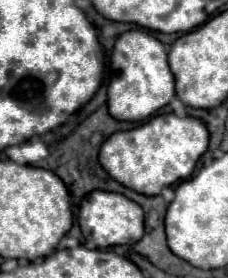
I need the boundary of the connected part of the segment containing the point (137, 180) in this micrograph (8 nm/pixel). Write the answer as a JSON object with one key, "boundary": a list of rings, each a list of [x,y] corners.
{"boundary":[[[158,114],[158,116],[152,116],[148,122],[140,124],[138,128],[132,128],[132,130],[126,130],[126,132],[114,132],[102,144],[98,160],[104,166],[104,170],[114,180],[124,184],[126,188],[132,188],[132,190],[136,190],[140,194],[146,194],[146,196],[156,196],[156,194],[160,194],[160,190],[164,186],[172,186],[178,180],[186,180],[192,174],[196,162],[208,150],[208,140],[210,140],[210,132],[208,132],[208,126],[206,126],[204,120],[194,118],[194,116],[180,118],[176,114]]]}

